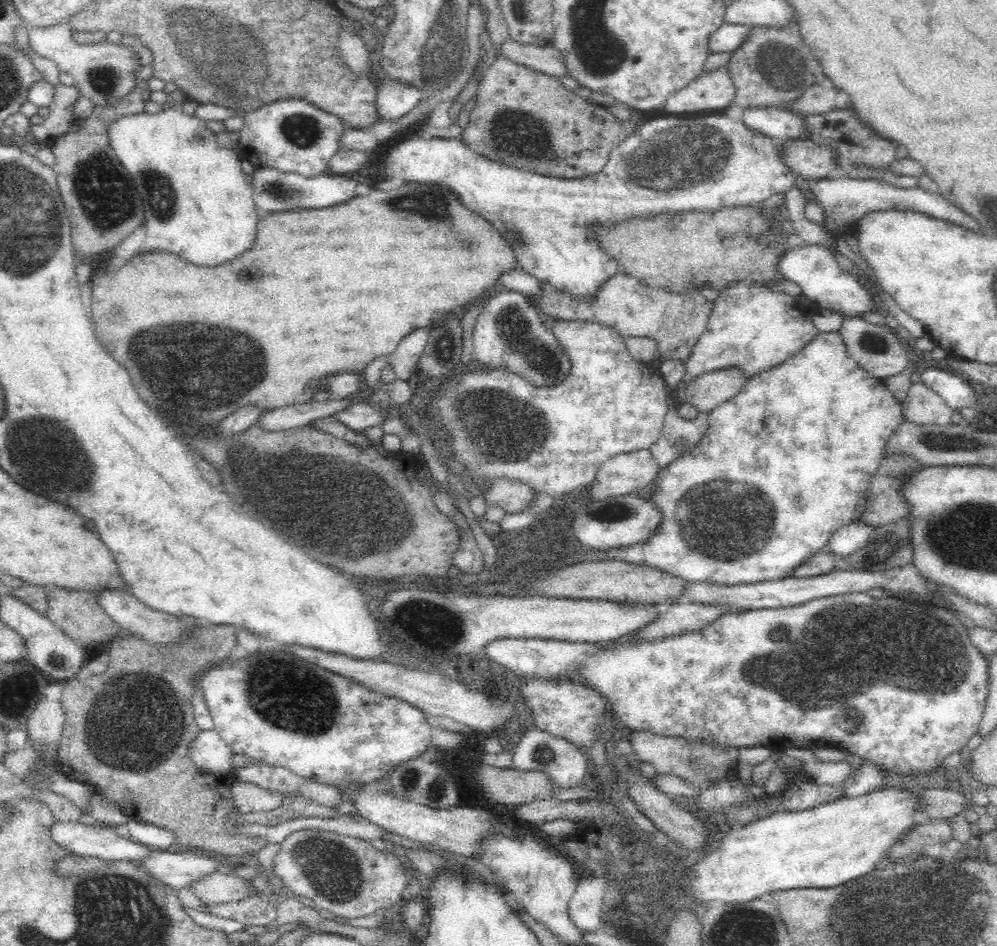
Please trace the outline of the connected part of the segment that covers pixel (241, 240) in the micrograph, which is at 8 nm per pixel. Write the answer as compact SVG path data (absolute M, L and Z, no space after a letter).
M182 106L170 107L161 113L150 115L140 114L136 116L126 116L117 120L110 129L110 137L112 137L112 147L116 151L119 161L127 168L127 171L132 175L135 187L138 194L144 200L144 210L146 210L146 228L148 228L148 236L142 244L142 252L152 252L152 248L156 250L166 250L182 260L188 260L196 266L210 266L216 268L234 262L236 258L242 258L248 250L254 248L256 240L258 240L258 226L260 226L262 216L259 213L254 199L252 198L252 191L250 188L250 176L244 173L241 169L240 161L233 150L227 150L226 147L219 145L216 135L206 126L205 121L197 117L190 117L182 111Z

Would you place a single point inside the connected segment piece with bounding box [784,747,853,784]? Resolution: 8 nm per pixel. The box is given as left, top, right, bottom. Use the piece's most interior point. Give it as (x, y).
(833, 772)

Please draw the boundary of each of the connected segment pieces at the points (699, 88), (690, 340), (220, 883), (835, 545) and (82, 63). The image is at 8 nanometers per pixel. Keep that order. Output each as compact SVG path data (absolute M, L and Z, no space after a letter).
M728 65L702 72L694 82L674 92L661 110L668 114L692 113L706 110L728 109L734 105L736 85Z
M614 276L604 287L601 288L600 295L597 296L597 302L588 305L588 303L578 303L572 301L568 295L560 295L550 285L544 285L544 298L539 310L545 314L551 315L557 320L587 320L593 323L600 323L612 328L623 337L639 336L648 337L656 343L656 359L661 362L680 362L682 364L688 361L693 352L695 344L700 340L702 333L706 328L708 314L712 308L712 301L706 300L701 292L688 292L688 294L668 294L668 292L658 292L652 290L646 284L640 284L628 276Z
M229 869L206 876L194 884L192 890L208 905L230 904L258 897L270 905L277 906L288 897L294 896L284 880L282 884L284 885L279 892L273 892L270 888L260 890L252 886L250 880L237 876Z
M855 518L835 531L826 549L838 557L853 554L868 544L875 528L873 524Z
M62 20L50 26L31 27L28 30L29 43L34 52L56 63L60 73L70 75L79 93L90 100L96 108L118 108L138 86L140 78L136 76L136 70L140 70L142 66L138 54L141 43L138 41L132 47L118 42L108 42L107 39L76 42L72 38L71 30L69 24Z

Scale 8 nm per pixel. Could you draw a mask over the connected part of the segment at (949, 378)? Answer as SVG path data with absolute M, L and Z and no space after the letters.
M924 366L918 375L928 388L935 390L952 408L974 407L977 396L970 385L947 368Z

